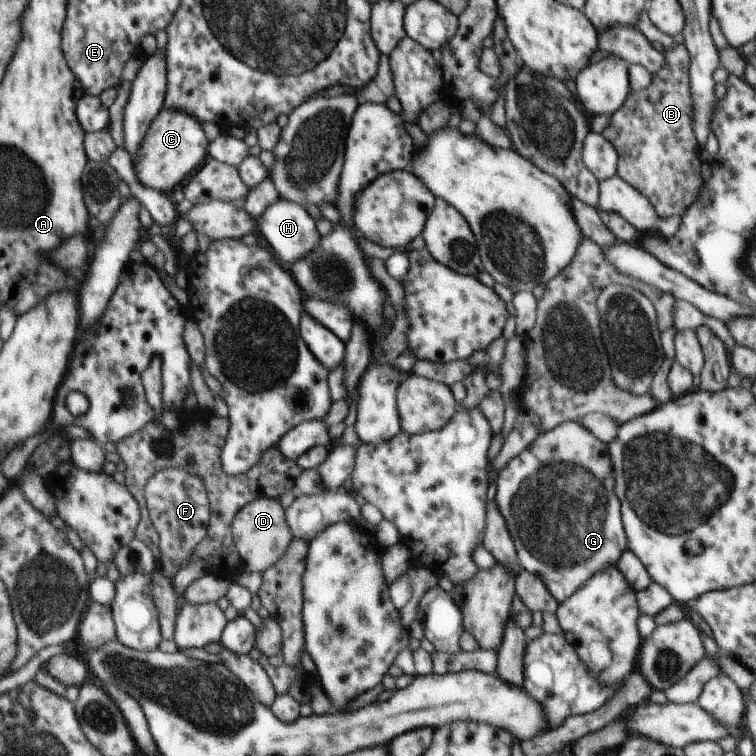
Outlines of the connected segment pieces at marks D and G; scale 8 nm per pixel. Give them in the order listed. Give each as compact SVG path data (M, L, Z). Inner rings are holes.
M268 497L254 499L243 506L233 518L231 529L239 558L249 572L263 573L268 570L286 552L294 539L280 500Z
M568 420L552 427L552 430L540 433L540 436L529 446L526 447L518 456L510 459L504 468L497 472L497 491L495 503L498 510L502 513L507 524L513 545L516 547L517 557L522 569L526 569L532 574L538 575L549 593L557 598L558 601L565 601L572 596L581 584L584 584L590 577L596 573L605 571L608 567L616 567L620 557L624 551L628 550L627 536L622 526L622 518L620 518L620 500L614 494L614 470L610 464L610 456L608 456L607 444L602 442L597 436L594 436L579 420ZM602 492L608 492L606 500L600 500L598 496Z

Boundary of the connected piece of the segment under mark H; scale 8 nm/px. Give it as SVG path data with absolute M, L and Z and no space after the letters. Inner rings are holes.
M279 198L278 201L270 205L267 210L256 218L259 226L260 235L270 244L275 256L286 264L293 265L300 259L309 255L320 242L321 235L316 229L316 221L303 206L288 202L286 199Z

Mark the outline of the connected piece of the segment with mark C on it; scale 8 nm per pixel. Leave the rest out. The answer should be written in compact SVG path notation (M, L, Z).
M162 108L148 127L137 150L135 175L145 187L171 195L174 188L188 178L190 172L202 166L208 154L208 145L201 122L183 111Z

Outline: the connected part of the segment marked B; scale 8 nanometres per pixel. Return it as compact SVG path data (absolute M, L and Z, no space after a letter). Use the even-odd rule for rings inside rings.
M672 43L671 47L666 50L666 64L655 73L651 73L651 84L648 88L642 91L630 91L630 94L627 96L627 99L624 101L624 104L616 111L613 112L612 118L609 126L603 131L603 135L606 137L606 140L609 140L614 148L619 154L619 162L617 167L617 175L630 183L630 186L633 186L635 189L638 189L648 200L652 203L652 206L655 208L657 215L660 219L665 219L669 216L680 215L689 208L691 204L696 202L696 199L699 197L701 188L703 184L701 183L701 174L700 166L702 163L700 161L700 150L701 146L698 144L695 136L695 130L693 129L693 98L691 95L691 88L689 83L689 68L691 65L691 58L684 43Z

